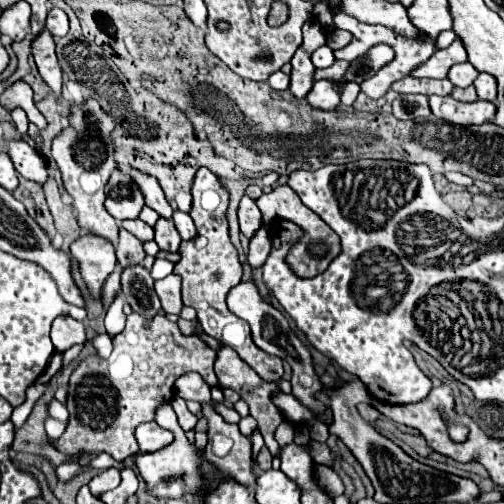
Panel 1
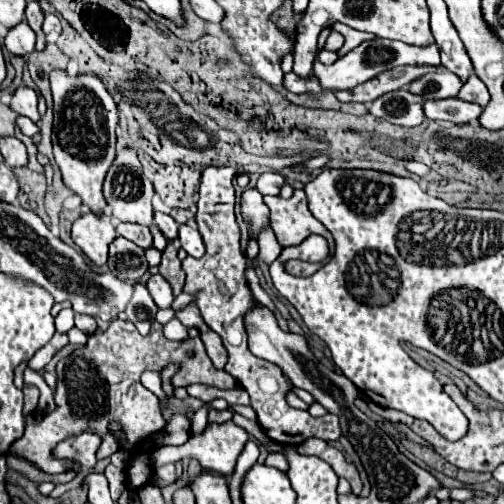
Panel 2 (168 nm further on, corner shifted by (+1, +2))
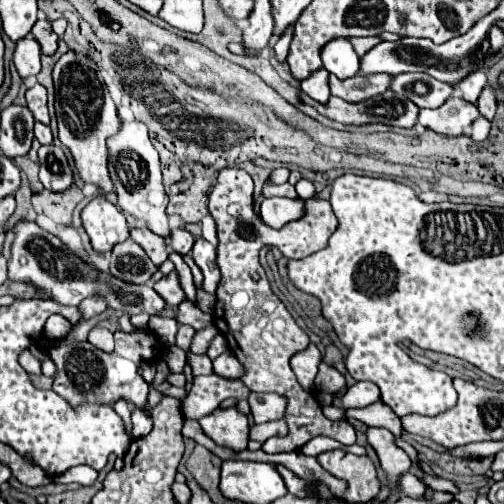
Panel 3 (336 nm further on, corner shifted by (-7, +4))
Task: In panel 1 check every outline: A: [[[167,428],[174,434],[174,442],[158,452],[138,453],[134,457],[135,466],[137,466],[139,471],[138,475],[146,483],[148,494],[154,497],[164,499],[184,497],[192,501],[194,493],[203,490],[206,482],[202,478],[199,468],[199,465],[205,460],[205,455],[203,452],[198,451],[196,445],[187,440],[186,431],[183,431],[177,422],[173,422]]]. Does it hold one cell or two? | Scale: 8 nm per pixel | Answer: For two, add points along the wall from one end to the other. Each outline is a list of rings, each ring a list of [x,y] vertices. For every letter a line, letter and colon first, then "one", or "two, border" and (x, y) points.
A: one

